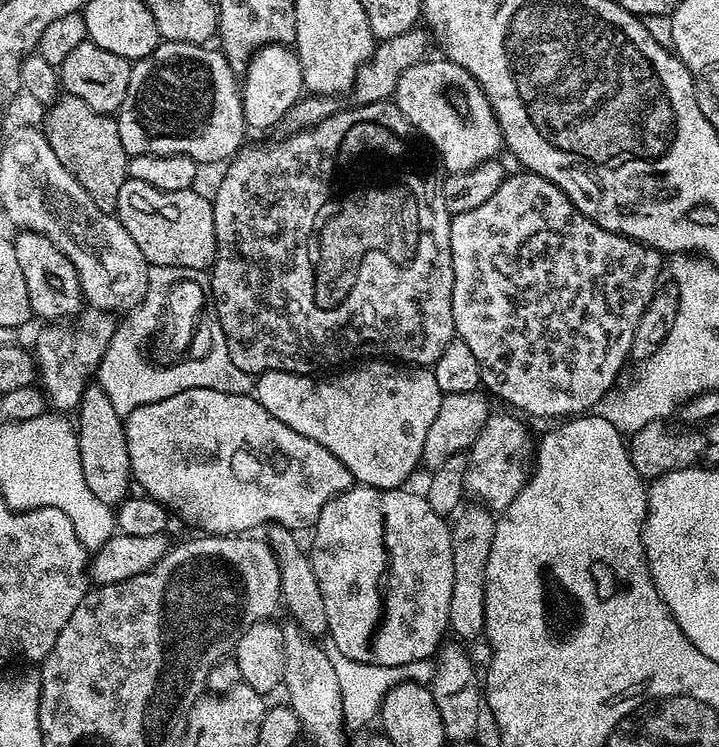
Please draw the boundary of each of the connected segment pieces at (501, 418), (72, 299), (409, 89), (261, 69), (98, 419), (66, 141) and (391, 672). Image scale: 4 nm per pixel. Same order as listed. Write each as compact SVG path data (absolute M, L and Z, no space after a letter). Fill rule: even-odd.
M493 411L482 426L481 433L466 452L468 465L464 471L464 486L467 495L471 499L473 496L476 499L473 501L479 502L483 507L491 508L496 514L505 512L510 502L518 498L518 494L528 483L529 461L534 456L534 436L532 440L527 426L523 424L525 421L519 415L508 412Z
M20 230L15 235L18 266L22 266L22 278L26 278L33 317L41 316L44 322L60 322L77 315L82 308L82 293L78 270L74 270L70 258L66 258L66 254L62 254L62 250L58 250L50 238L39 236L36 232Z
M425 58L422 62L410 66L402 74L402 78L398 78L394 103L402 110L404 117L412 123L413 129L436 147L436 152L448 172L472 172L480 164L497 159L501 155L499 152L504 148L504 135L500 123L482 86L465 68L447 58L432 59Z
M269 44L253 53L242 80L243 114L249 129L266 130L283 121L290 106L303 95L300 59L287 45Z
M99 382L89 383L80 395L80 406L74 412L74 427L78 454L82 458L82 474L86 477L86 486L90 486L90 494L94 494L98 502L109 506L121 504L130 495L128 487L134 484L130 454L126 450L124 417L114 410Z
M61 95L53 103L47 105L48 113L44 116L42 131L46 142L50 142L50 150L58 157L58 162L70 170L70 174L90 194L90 199L98 210L115 213L118 202L118 190L122 190L122 182L128 178L127 150L122 146L122 134L118 134L118 126L111 115L95 112L82 98Z
M328 638L322 644L326 658L334 665L334 674L338 678L338 686L342 690L342 710L344 723L349 729L364 728L368 723L375 721L380 715L380 707L386 694L396 684L412 680L416 684L431 685L436 666L432 660L419 660L410 662L406 666L374 666L370 662L354 662L354 658L346 658L338 646L334 646L332 639Z

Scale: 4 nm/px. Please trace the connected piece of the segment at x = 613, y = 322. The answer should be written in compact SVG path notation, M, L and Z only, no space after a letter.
M516 170L516 173L505 175L498 186L482 206L474 210L466 210L466 214L453 216L450 226L450 250L454 262L454 326L456 336L470 346L474 358L478 358L480 367L480 383L493 397L505 400L517 413L528 416L560 416L556 418L575 418L589 410L595 409L600 401L609 395L608 391L616 384L624 363L629 363L634 342L634 330L638 330L638 322L650 306L652 297L658 291L656 283L660 280L660 271L666 268L666 260L657 248L649 244L640 244L625 236L614 234L610 230L602 230L586 214L582 214L570 202L570 198L561 188L554 186L546 178L527 170Z

